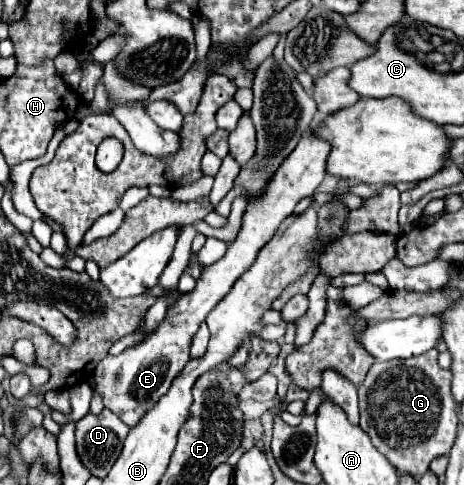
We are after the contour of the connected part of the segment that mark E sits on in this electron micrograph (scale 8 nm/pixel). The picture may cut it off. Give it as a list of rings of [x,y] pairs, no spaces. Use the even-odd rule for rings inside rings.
[[[303,134],[297,148],[281,162],[279,170],[271,176],[265,190],[259,196],[249,198],[249,208],[243,214],[241,228],[231,244],[227,244],[227,252],[215,264],[209,264],[201,270],[197,286],[191,292],[179,294],[173,306],[167,310],[165,318],[157,324],[147,338],[117,356],[107,354],[93,370],[93,394],[103,398],[103,406],[115,412],[119,418],[127,420],[129,426],[135,426],[141,416],[155,406],[155,402],[169,390],[173,378],[189,360],[191,338],[195,336],[199,324],[207,318],[207,314],[221,302],[223,296],[231,290],[235,280],[255,262],[259,250],[271,240],[277,232],[279,224],[293,214],[295,204],[301,198],[313,196],[319,184],[325,178],[325,160],[329,156],[329,142],[315,138],[313,134]]]

